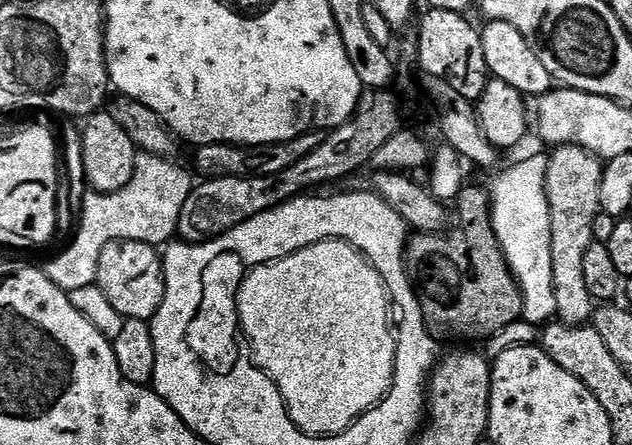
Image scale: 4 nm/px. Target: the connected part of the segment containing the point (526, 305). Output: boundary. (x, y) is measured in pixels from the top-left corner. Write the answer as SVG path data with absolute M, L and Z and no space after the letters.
M542 155L520 160L508 168L490 187L492 229L504 251L506 262L520 283L522 294L522 318L514 321L506 330L498 330L486 342L489 357L501 356L513 346L532 346L538 340L538 328L555 317L554 266L550 262L550 206L546 198L546 170L548 161Z

